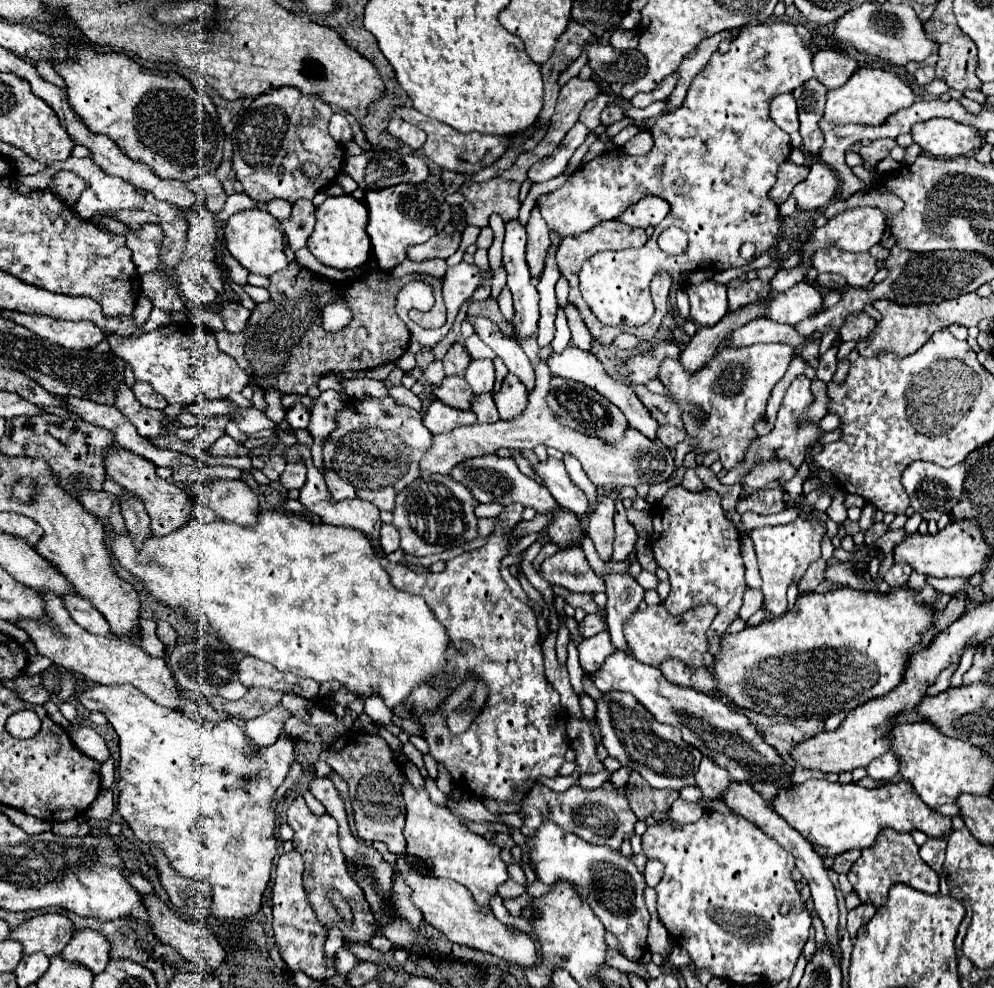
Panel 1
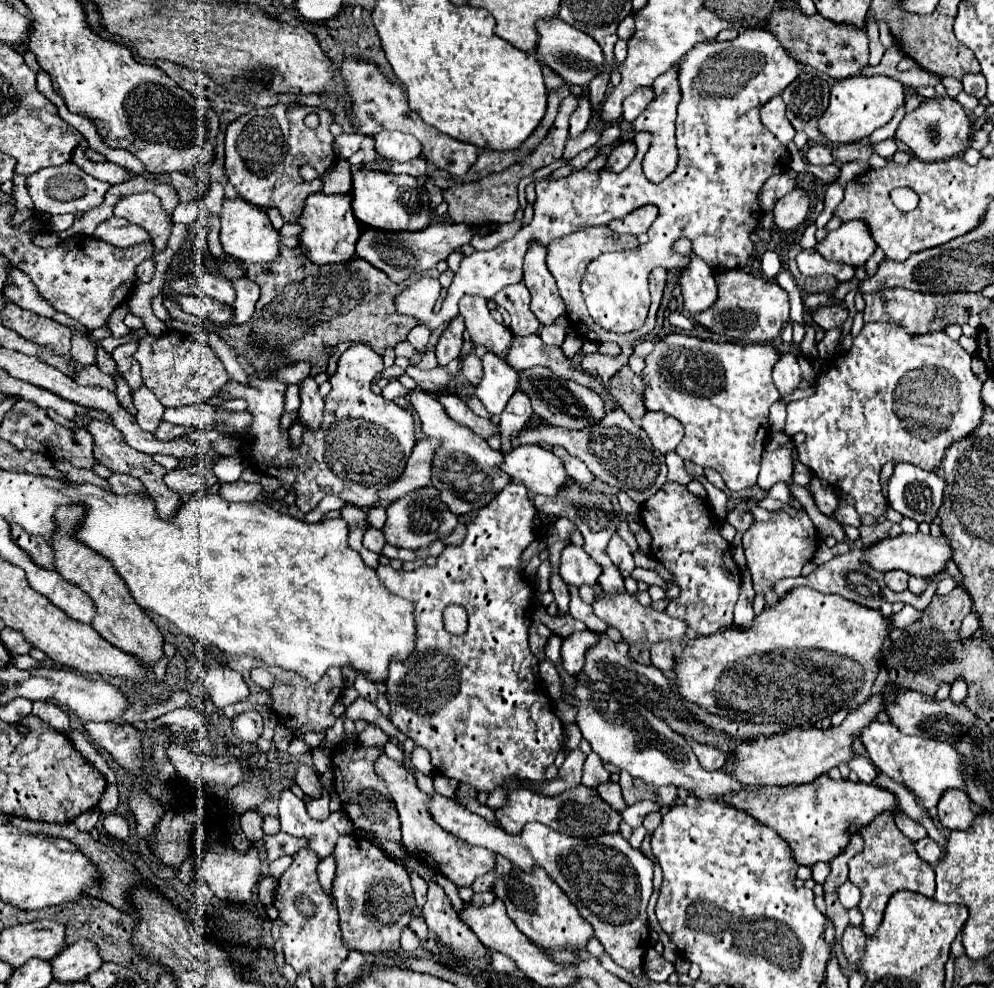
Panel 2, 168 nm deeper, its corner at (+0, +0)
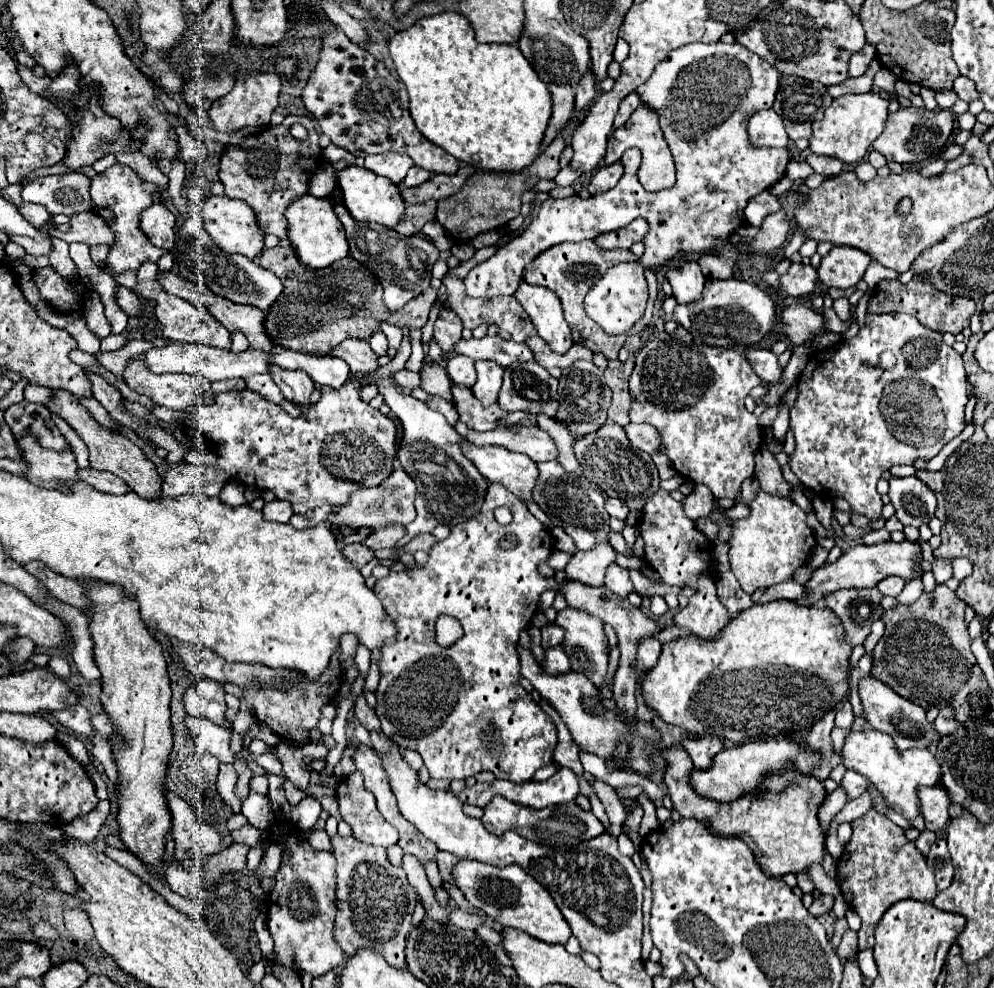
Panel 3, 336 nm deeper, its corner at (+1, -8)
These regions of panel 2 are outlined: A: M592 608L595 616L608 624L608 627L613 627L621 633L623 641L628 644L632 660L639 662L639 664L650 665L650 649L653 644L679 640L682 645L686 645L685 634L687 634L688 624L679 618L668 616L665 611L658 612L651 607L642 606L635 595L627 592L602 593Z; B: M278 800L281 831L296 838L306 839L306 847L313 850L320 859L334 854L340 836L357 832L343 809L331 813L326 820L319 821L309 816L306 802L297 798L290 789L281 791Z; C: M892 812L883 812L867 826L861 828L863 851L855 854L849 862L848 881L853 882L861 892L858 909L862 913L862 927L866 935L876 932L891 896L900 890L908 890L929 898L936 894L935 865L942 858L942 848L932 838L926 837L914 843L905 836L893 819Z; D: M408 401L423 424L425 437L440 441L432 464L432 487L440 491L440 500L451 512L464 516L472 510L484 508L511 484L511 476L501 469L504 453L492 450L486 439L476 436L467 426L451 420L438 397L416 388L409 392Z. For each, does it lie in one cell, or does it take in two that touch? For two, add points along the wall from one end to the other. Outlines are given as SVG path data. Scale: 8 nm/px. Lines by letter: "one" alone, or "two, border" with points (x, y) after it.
A: one
B: one
C: two, border (915, 843), (914, 847), (918, 857), (933, 867)
D: one

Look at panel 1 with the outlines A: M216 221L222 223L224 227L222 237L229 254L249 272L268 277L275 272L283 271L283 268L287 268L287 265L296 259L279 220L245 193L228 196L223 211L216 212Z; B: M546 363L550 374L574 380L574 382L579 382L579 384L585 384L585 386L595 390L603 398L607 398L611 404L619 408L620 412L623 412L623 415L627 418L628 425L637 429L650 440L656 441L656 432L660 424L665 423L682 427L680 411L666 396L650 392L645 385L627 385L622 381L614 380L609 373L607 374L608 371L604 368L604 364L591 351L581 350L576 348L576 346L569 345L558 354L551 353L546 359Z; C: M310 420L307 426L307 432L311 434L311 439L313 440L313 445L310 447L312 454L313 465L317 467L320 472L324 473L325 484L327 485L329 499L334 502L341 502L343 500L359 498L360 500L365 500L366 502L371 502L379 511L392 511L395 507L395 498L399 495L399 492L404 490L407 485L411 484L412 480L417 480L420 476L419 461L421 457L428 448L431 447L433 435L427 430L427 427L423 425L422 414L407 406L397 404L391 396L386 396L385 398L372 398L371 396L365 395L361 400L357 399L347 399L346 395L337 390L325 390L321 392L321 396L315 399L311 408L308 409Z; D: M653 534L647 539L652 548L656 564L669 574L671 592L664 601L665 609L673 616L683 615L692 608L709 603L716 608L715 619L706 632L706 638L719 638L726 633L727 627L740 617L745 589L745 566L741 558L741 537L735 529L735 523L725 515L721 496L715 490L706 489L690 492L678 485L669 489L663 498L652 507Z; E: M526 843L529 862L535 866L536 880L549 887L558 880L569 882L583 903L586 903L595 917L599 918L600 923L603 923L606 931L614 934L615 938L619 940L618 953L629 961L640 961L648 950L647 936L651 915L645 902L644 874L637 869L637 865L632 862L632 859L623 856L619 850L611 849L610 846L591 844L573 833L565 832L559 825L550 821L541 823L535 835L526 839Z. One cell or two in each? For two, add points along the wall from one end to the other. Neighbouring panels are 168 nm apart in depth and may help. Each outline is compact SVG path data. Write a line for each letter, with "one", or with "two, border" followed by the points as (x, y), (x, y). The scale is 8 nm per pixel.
A: two, border (259, 206), (235, 211), (226, 219), (223, 226)
B: two, border (630, 385), (639, 401), (659, 424)
C: two, border (348, 399), (335, 413), (335, 425), (322, 443), (321, 455), (324, 472)
D: one
E: one

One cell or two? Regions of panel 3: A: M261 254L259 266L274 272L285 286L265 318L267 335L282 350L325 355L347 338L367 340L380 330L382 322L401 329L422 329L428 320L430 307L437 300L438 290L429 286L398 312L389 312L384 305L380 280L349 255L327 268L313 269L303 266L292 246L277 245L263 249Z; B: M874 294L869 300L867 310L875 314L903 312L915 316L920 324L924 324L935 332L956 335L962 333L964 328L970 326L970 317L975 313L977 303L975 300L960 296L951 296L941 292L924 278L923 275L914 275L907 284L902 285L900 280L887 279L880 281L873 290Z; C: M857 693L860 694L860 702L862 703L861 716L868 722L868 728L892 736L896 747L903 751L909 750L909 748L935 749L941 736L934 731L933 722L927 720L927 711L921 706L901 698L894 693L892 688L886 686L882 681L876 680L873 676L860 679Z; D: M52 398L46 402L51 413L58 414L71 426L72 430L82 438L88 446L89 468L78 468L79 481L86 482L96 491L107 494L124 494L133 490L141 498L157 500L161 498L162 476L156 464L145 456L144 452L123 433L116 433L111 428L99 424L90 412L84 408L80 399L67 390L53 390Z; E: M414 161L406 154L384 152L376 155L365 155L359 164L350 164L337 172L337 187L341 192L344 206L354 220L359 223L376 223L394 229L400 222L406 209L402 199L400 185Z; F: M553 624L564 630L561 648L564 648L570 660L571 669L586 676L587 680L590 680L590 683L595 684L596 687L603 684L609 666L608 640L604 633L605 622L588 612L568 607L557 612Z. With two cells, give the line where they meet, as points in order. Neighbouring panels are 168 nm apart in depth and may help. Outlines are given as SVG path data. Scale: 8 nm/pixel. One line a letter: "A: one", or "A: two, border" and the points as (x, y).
A: one
B: one
C: one
D: two, border (89, 468), (93, 467), (114, 473), (130, 489)
E: two, border (360, 163), (379, 175), (385, 176), (399, 187)
F: one

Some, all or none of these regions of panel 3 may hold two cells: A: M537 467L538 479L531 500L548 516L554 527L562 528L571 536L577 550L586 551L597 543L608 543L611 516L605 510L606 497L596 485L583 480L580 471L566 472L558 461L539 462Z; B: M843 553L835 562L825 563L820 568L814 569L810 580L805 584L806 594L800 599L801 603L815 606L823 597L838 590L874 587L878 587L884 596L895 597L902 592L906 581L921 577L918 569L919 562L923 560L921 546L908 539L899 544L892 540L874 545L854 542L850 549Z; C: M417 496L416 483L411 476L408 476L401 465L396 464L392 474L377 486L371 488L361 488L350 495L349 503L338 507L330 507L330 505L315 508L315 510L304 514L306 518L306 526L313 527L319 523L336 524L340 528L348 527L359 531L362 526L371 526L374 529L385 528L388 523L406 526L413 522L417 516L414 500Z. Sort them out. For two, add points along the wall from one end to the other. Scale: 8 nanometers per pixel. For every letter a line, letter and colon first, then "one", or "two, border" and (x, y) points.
A: one
B: two, border (905, 581), (901, 577), (890, 575), (884, 577), (877, 586)
C: one

